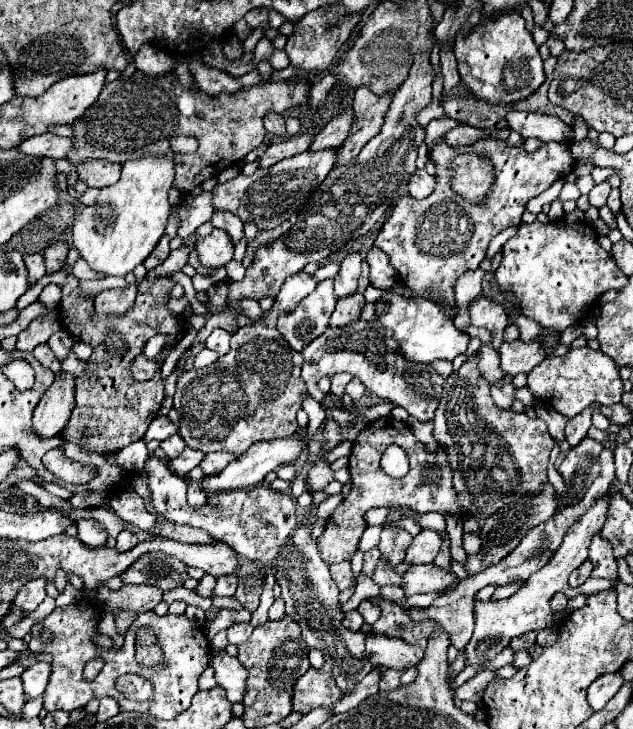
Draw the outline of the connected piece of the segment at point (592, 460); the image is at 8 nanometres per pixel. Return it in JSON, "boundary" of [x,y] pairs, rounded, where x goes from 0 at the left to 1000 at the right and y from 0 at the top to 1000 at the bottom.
{"boundary":[[[924,599],[915,610],[899,616],[889,635],[883,638],[883,649],[889,652],[889,660],[896,668],[893,682],[883,684],[886,693],[912,690],[915,682],[927,674],[927,668],[940,660],[949,643],[949,635],[946,635],[949,619],[953,619],[953,610],[934,599]]]}

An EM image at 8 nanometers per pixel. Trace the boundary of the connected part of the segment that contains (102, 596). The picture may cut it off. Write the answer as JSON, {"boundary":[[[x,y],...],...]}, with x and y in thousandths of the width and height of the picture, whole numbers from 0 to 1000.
{"boundary":[[[194,802],[188,811],[175,811],[169,805],[156,805],[153,830],[163,838],[175,838],[182,844],[182,857],[191,871],[197,871],[201,860],[210,855],[213,844],[226,838],[239,838],[258,819],[258,808],[248,802]]]}

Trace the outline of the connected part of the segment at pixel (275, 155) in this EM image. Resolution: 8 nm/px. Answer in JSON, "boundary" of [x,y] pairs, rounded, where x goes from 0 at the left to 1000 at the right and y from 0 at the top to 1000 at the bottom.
{"boundary":[[[482,182],[482,185],[453,188],[447,193],[441,193],[441,196],[431,196],[415,213],[406,215],[406,224],[409,224],[409,229],[428,229],[444,218],[453,218],[453,215],[463,215],[469,210],[479,210],[479,207],[485,207],[491,191],[494,191],[494,185]]]}

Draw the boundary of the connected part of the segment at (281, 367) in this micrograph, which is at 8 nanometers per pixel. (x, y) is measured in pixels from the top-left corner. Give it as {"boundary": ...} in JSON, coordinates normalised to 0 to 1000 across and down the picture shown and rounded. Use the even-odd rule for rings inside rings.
{"boundary":[[[469,374],[453,383],[431,413],[431,421],[412,438],[381,449],[365,462],[365,479],[336,501],[321,506],[299,506],[280,523],[273,558],[286,569],[283,597],[295,613],[336,621],[355,619],[384,624],[400,608],[457,599],[469,591],[466,567],[476,561],[476,542],[485,531],[476,520],[479,490],[472,481],[453,476],[453,468],[438,454],[438,438],[466,424],[482,410],[501,385],[485,374]],[[387,523],[406,528],[412,536],[387,536]]]}

